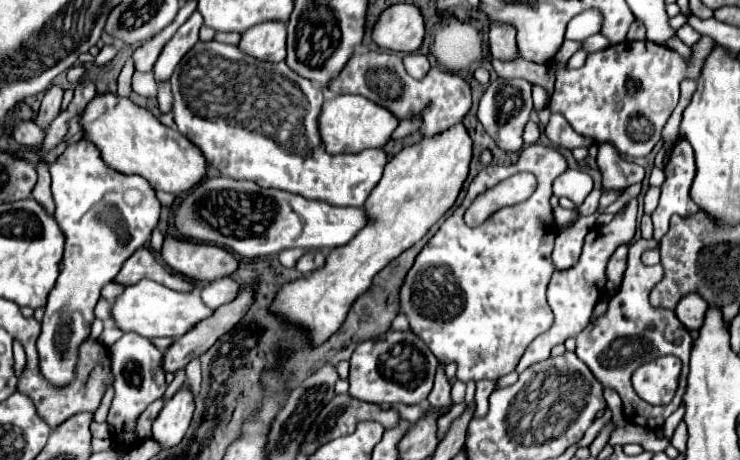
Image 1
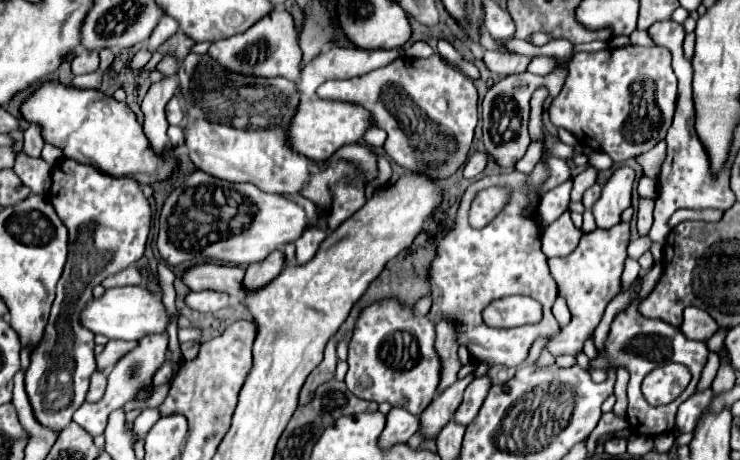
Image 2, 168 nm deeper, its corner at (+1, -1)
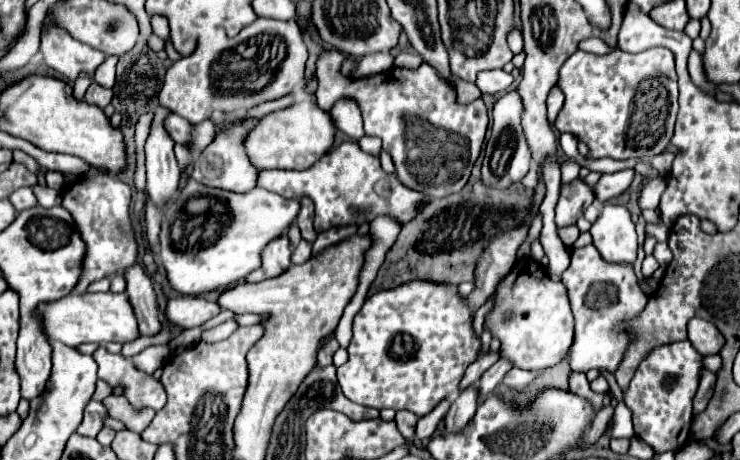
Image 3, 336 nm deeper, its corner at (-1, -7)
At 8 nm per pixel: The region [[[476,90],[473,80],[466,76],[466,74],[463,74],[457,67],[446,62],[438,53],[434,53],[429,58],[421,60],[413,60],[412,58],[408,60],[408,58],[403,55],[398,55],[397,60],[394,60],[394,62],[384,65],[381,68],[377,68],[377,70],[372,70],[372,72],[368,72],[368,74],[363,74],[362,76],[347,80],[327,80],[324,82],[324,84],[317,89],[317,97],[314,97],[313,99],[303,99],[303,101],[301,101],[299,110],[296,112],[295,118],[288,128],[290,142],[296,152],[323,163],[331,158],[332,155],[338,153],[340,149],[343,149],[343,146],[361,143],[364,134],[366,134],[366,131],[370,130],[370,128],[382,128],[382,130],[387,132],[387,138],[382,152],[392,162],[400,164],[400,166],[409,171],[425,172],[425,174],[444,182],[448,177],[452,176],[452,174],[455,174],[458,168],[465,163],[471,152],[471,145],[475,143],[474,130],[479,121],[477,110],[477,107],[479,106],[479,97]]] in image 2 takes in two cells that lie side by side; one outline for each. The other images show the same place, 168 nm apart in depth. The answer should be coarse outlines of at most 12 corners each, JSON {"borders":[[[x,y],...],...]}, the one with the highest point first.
{"borders":[[[438,53],[317,97],[356,102],[382,152],[444,182],[475,143],[474,81]],[[301,101],[288,133],[323,163],[374,127],[359,103]]]}

